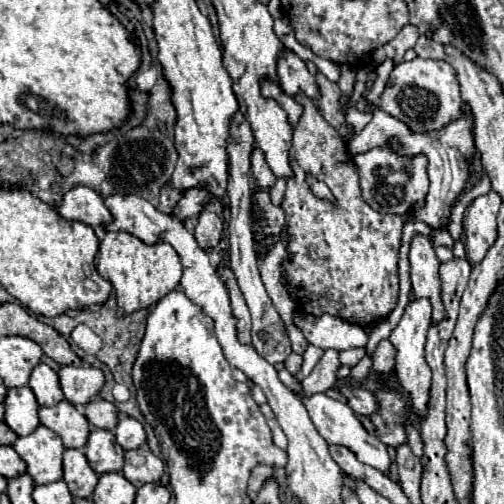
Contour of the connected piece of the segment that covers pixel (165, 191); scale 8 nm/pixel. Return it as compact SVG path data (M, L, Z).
M163 186L161 188L161 198L159 198L159 210L165 212L165 214L171 214L175 202L181 198L181 192L179 190L173 190L171 186Z

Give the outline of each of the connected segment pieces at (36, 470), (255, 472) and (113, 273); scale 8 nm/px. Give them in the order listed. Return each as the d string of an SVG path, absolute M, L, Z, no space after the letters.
M43 424L29 436L15 442L15 452L27 462L27 474L35 484L51 484L63 478L63 442L61 436Z
M257 464L257 466L251 470L251 478L249 478L249 492L251 492L251 494L255 494L255 492L263 486L265 478L269 478L269 474L273 474L273 468L271 468L271 466Z
M107 232L99 244L97 272L113 284L117 292L119 314L131 314L135 310L149 308L159 298L169 294L169 290L179 284L183 266L179 254L169 242L159 240L155 244L145 244L127 232Z

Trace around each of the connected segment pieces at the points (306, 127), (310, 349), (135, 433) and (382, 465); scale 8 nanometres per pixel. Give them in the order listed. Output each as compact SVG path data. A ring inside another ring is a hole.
M299 94L295 96L295 100L303 106L303 114L293 130L293 146L289 150L289 164L293 176L287 178L287 190L281 202L281 208L285 212L285 228L289 234L287 240L289 260L281 264L283 280L289 286L291 298L297 302L297 312L311 316L331 314L361 328L367 328L377 320L387 318L397 306L399 298L397 260L399 260L403 218L399 214L379 214L363 200L355 162L343 138L337 134L333 126L325 122L325 118L321 116L311 98ZM307 174L329 186L329 190L335 196L335 204L331 204L329 200L321 200L311 192L311 186L307 184Z
M307 346L307 350L305 350L305 354L303 354L303 366L301 366L301 370L295 374L295 380L303 380L303 378L307 378L309 376L309 372L313 370L313 366L321 360L321 356L323 356L323 350L321 348L317 348L317 346Z
M121 416L117 428L115 428L117 444L125 450L137 450L147 442L147 434L141 422L137 422L131 416Z
M315 394L311 398L303 398L303 404L309 412L309 418L313 420L317 432L329 442L329 444L339 444L339 446L345 446L349 448L363 464L369 464L377 470L381 470L385 476L389 476L389 468L391 468L391 458L387 454L387 446L373 434L369 434L363 424L355 418L353 410L349 410L347 404L339 402L339 400L333 400L329 398L327 394Z

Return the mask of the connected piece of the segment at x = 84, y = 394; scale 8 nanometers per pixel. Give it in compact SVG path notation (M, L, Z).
M61 366L59 380L65 398L75 406L85 406L93 396L97 396L105 384L105 376L99 368L77 368Z

